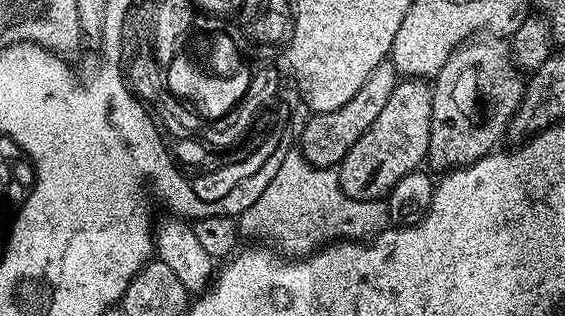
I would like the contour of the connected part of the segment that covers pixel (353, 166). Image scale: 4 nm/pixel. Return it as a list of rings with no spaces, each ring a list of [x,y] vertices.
[[[410,77],[396,83],[377,121],[357,137],[349,153],[345,153],[337,165],[343,192],[354,199],[383,199],[405,173],[418,171],[424,166],[430,128],[431,87],[424,80]]]

